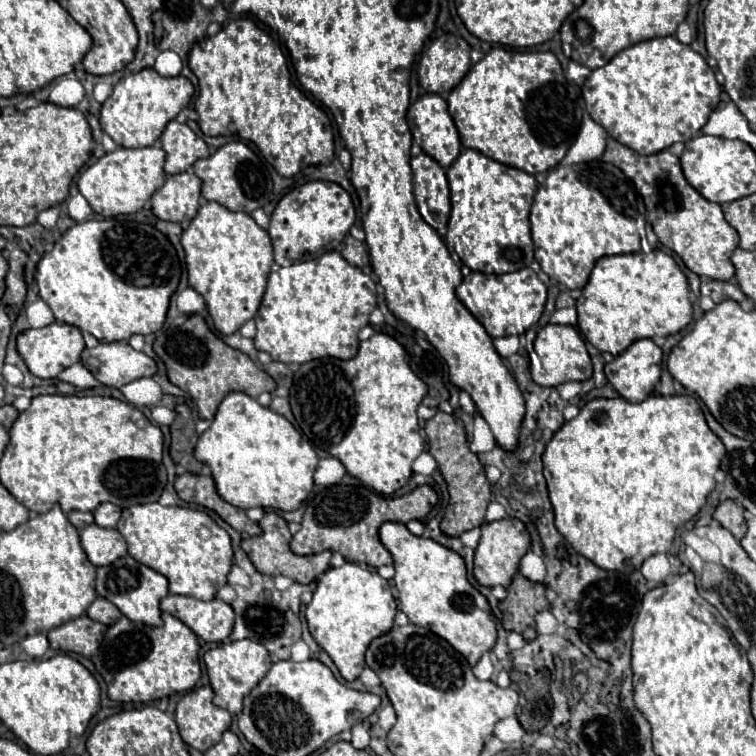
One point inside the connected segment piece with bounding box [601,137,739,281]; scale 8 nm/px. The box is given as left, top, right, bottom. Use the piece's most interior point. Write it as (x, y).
(684, 221)

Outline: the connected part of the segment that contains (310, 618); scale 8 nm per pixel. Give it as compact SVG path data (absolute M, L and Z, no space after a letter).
M345 563L343 567L331 567L321 575L305 617L311 635L321 649L329 653L343 679L355 681L365 669L365 651L369 643L393 627L395 613L397 603L389 581L377 571L369 571L357 563Z

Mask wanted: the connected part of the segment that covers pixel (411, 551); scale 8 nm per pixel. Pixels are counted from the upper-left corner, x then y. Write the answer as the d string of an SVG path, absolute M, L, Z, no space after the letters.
M383 523L381 541L395 559L395 587L399 591L401 611L413 625L429 627L433 633L451 643L473 667L497 639L497 627L485 595L467 579L467 567L459 553L441 543L413 535L403 523Z

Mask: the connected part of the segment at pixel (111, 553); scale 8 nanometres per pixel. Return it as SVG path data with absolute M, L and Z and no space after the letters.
M89 525L81 531L81 545L95 567L111 565L119 557L127 555L127 543L117 529L103 529L99 525Z

